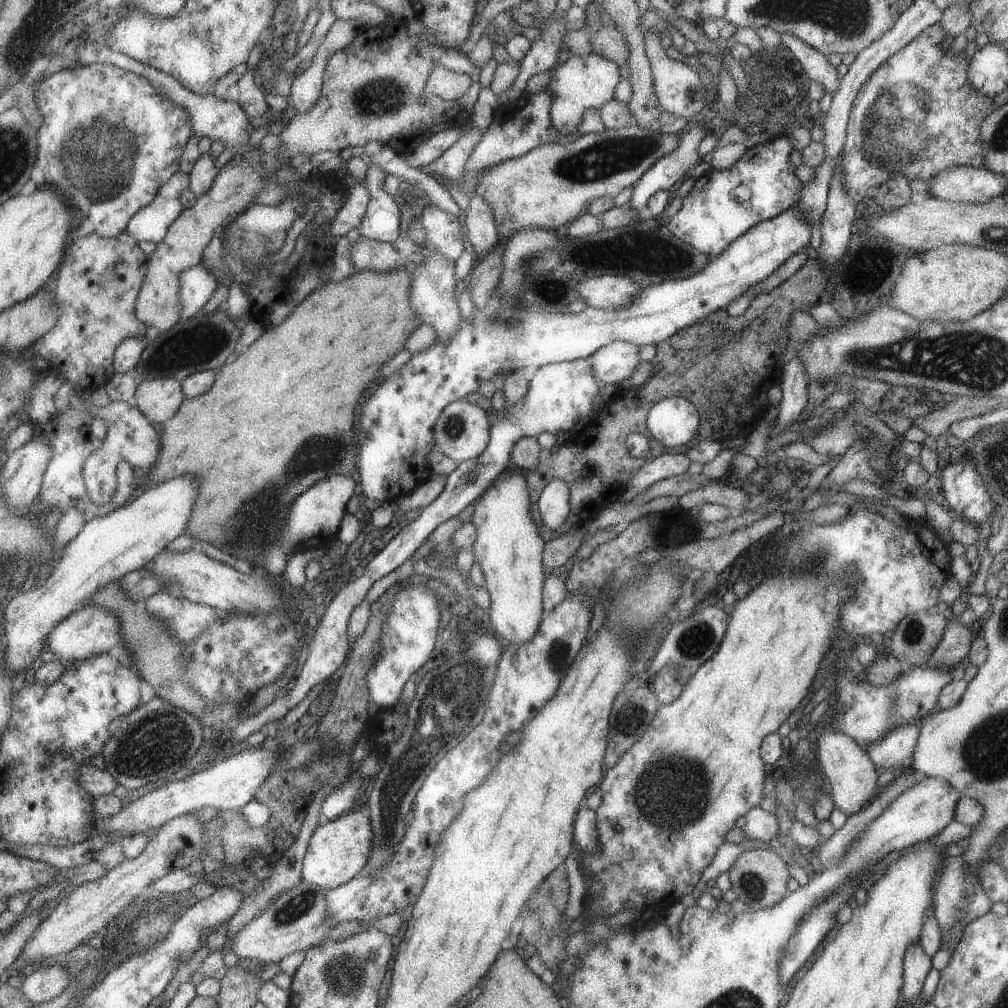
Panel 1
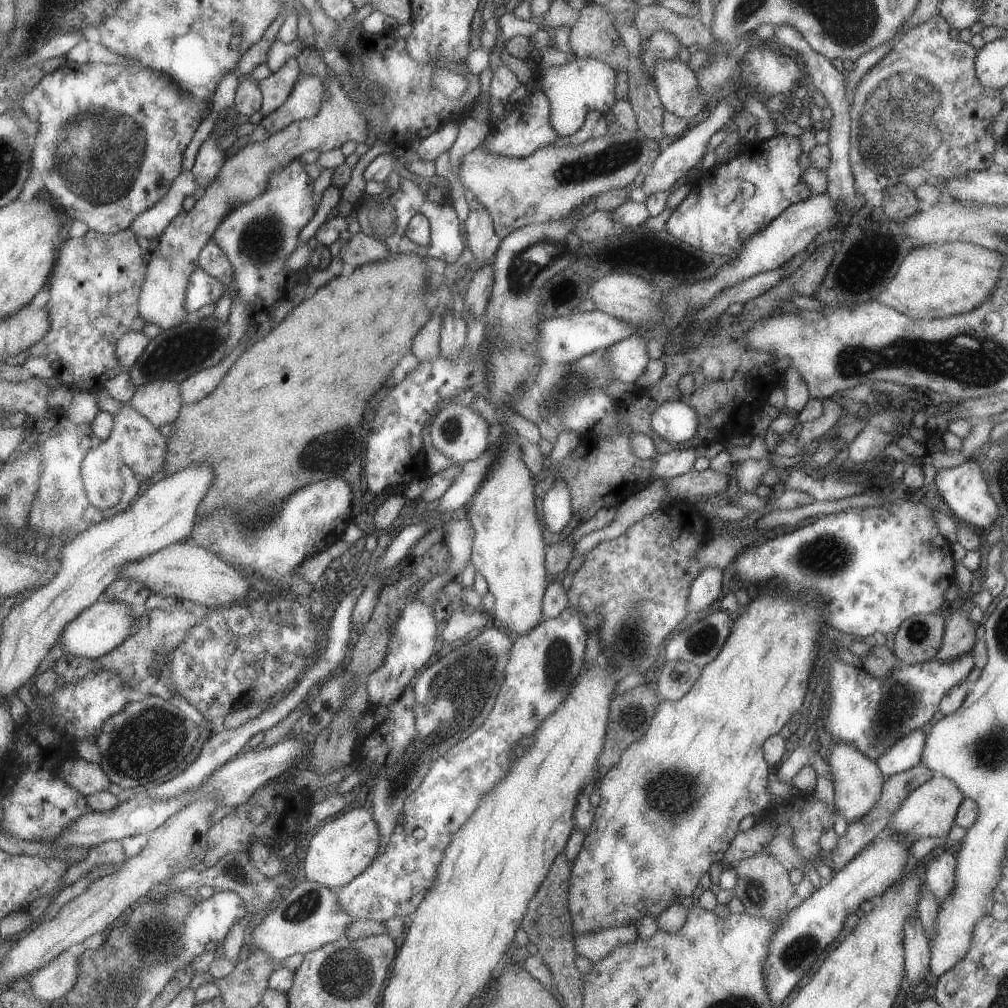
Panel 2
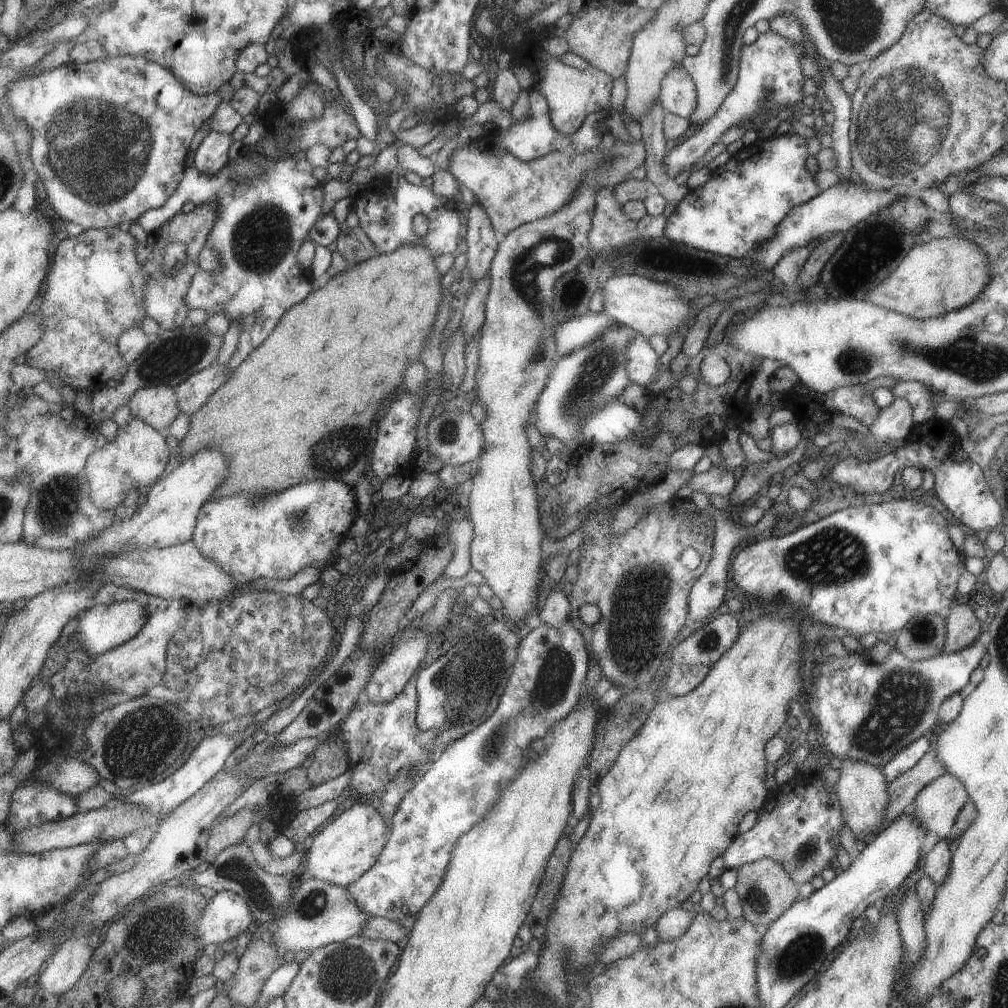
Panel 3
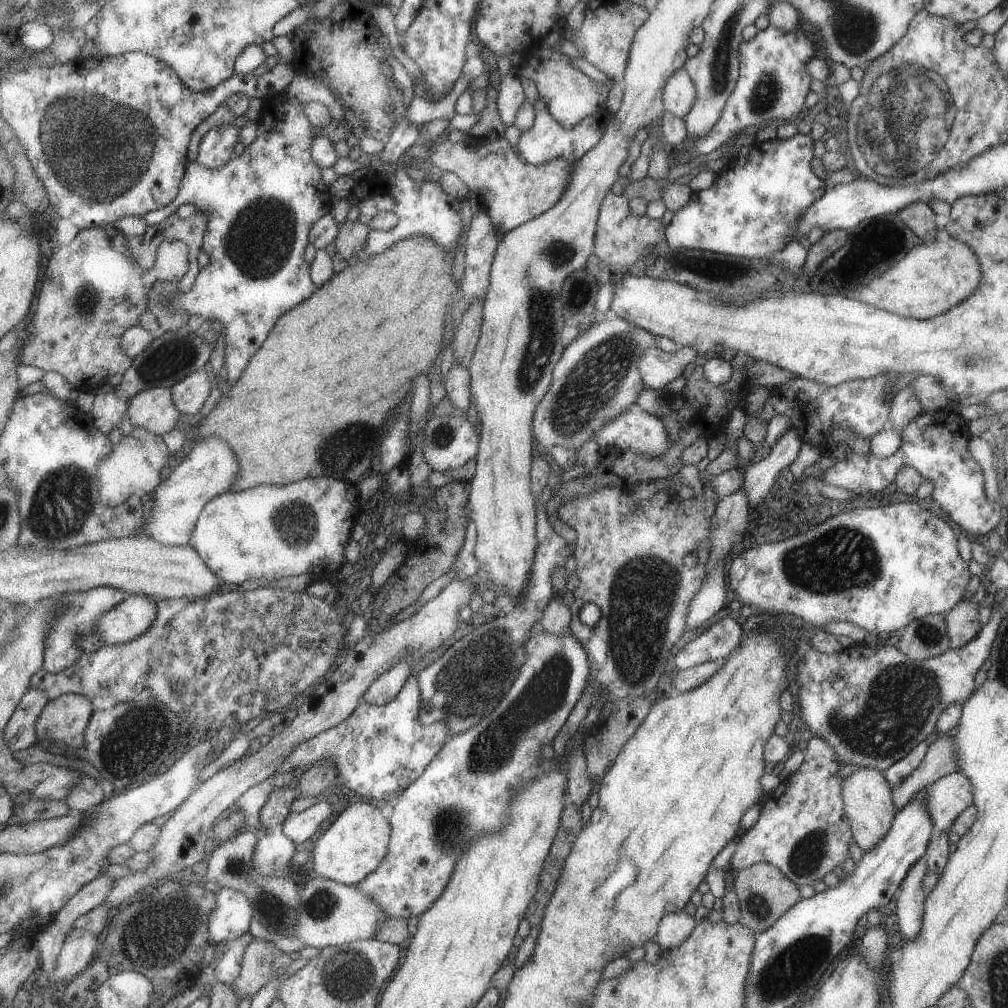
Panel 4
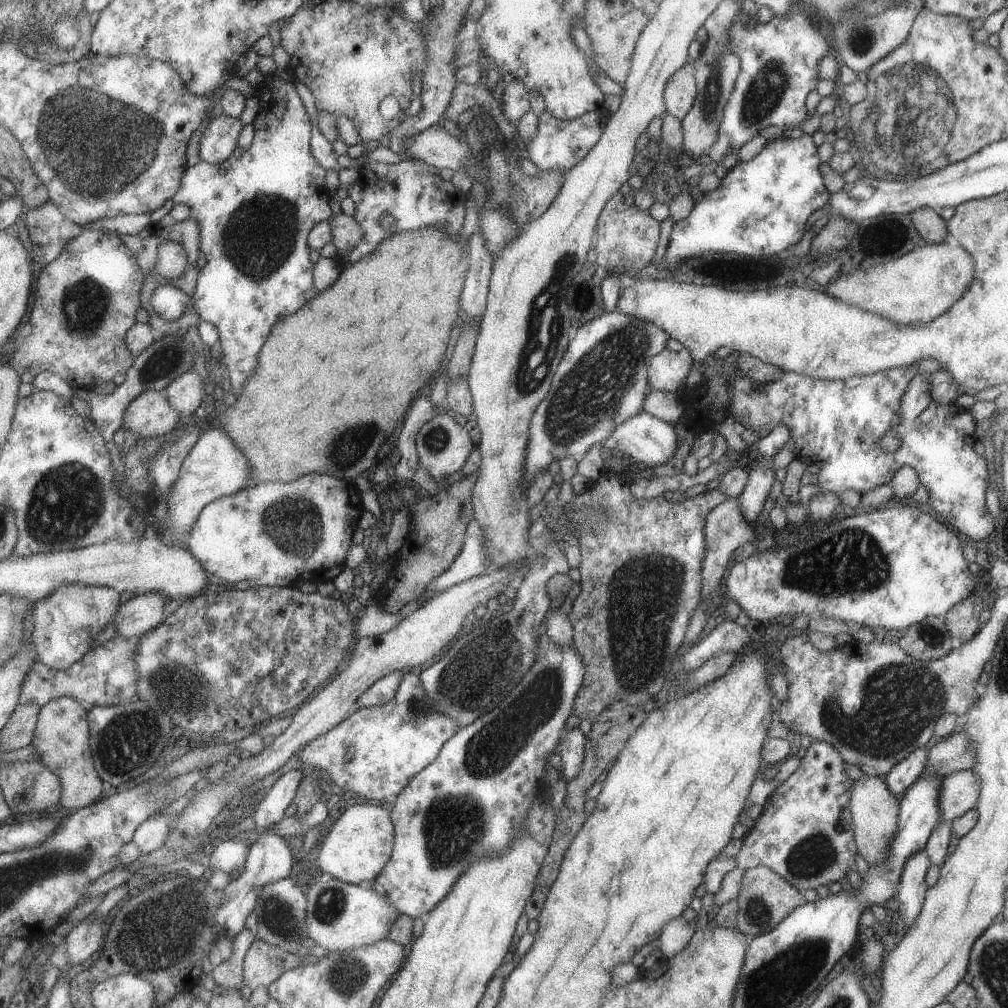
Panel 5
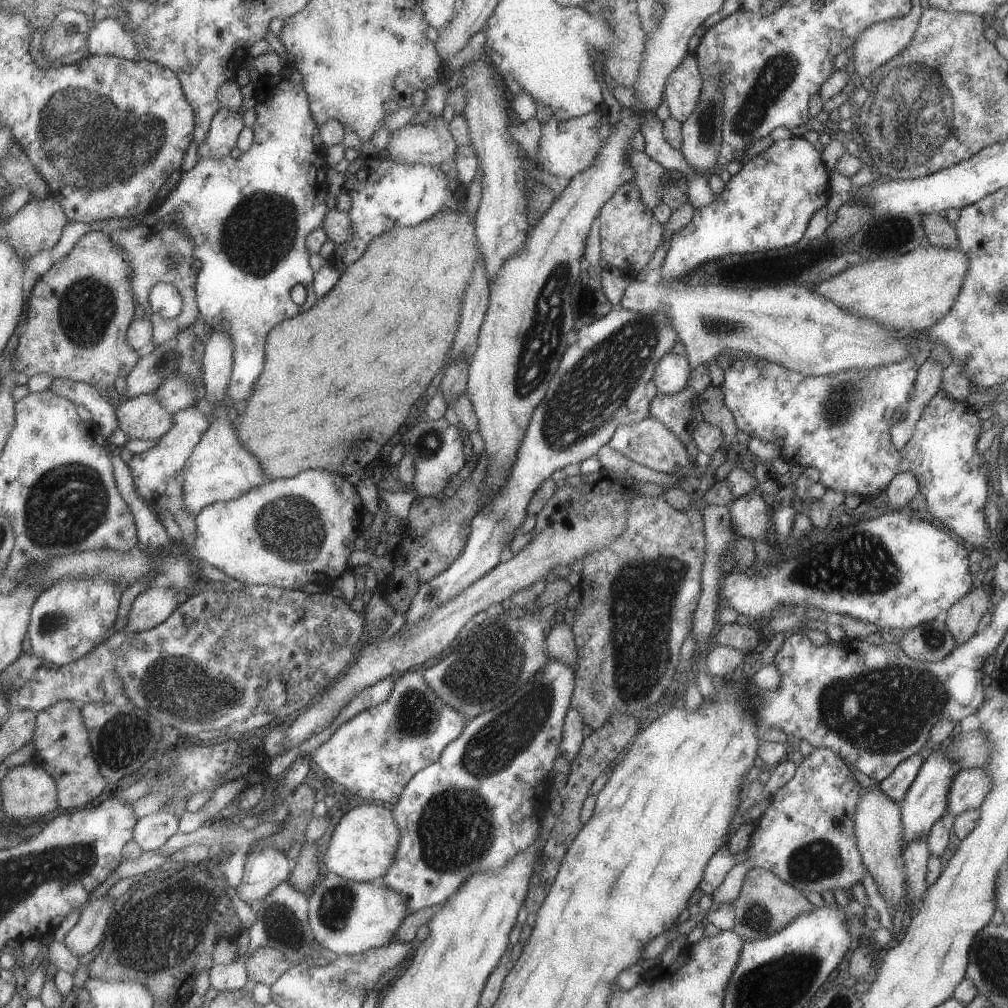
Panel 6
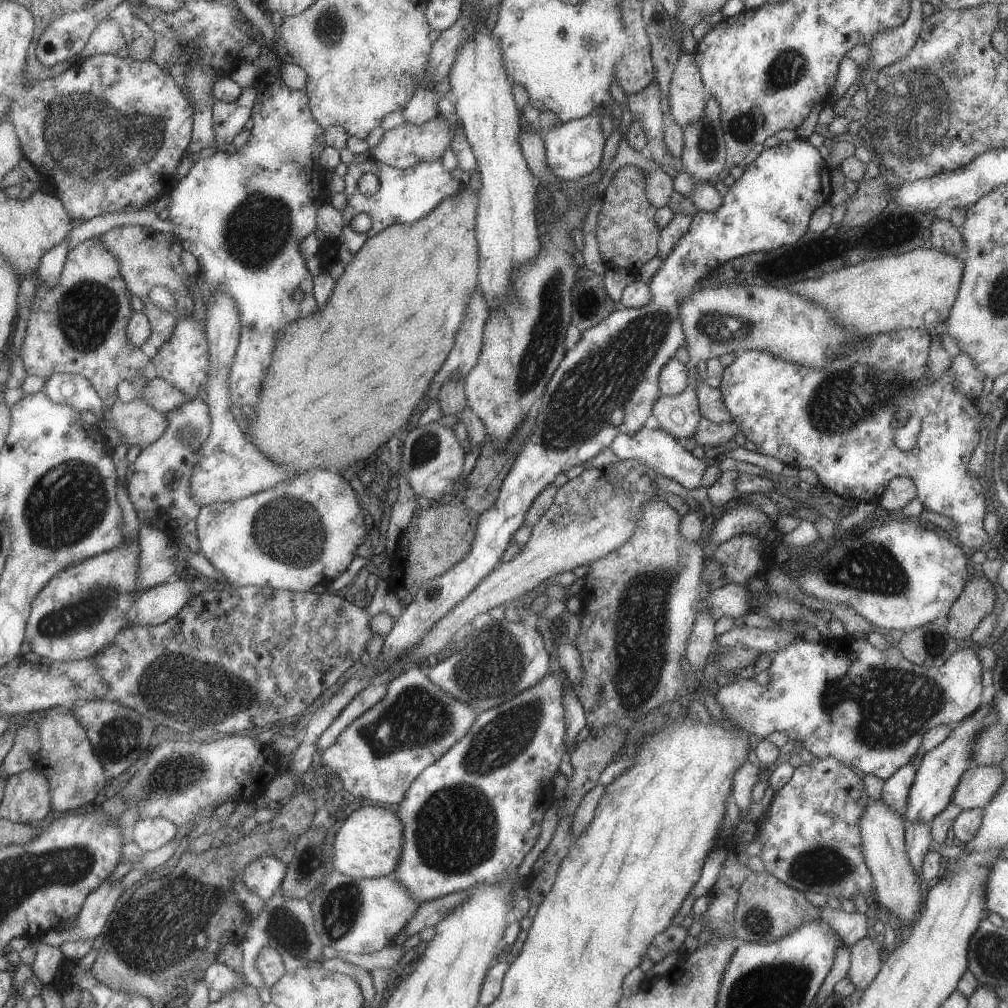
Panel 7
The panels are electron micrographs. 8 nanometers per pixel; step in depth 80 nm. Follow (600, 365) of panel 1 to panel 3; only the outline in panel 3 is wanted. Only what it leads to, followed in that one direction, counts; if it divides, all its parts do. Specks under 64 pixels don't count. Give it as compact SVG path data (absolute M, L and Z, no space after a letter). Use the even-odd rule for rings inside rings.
M637 333L625 348L623 358L625 358L625 370L630 383L645 387L657 378L660 357L648 344L647 338Z

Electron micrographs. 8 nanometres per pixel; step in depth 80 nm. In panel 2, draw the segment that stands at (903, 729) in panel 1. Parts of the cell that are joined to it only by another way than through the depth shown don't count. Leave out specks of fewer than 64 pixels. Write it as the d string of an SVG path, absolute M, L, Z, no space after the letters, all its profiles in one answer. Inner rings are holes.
M924 729L910 732L879 755L875 764L885 776L913 768L920 763L925 737Z

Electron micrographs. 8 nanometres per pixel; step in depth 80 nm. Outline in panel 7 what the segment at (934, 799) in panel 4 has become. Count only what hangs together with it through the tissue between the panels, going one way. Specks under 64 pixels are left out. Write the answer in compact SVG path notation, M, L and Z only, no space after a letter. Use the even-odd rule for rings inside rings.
M999 765L970 766L955 787L952 800L963 809L981 809L1000 789L1004 772Z

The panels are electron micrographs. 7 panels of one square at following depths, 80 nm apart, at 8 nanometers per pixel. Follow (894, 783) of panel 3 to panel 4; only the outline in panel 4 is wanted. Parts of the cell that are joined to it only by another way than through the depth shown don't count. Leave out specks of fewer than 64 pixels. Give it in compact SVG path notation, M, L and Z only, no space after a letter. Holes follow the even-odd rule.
M940 736L931 742L923 760L900 786L893 787L891 796L895 812L899 812L907 802L918 796L929 784L957 771L957 758L953 756L953 737Z

